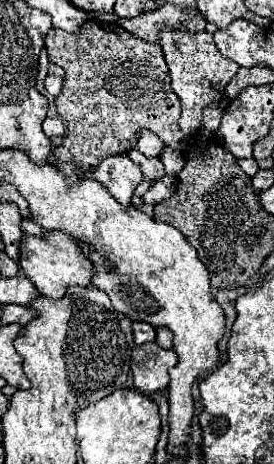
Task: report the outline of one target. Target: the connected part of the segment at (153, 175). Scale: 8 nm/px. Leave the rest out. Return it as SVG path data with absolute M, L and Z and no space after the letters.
M131 150L129 156L131 156L131 160L133 160L135 164L139 164L141 170L143 170L143 182L135 188L135 196L143 196L143 194L149 190L151 182L159 180L159 178L165 174L163 164L161 164L159 158L149 158L149 156L137 154L137 150Z

